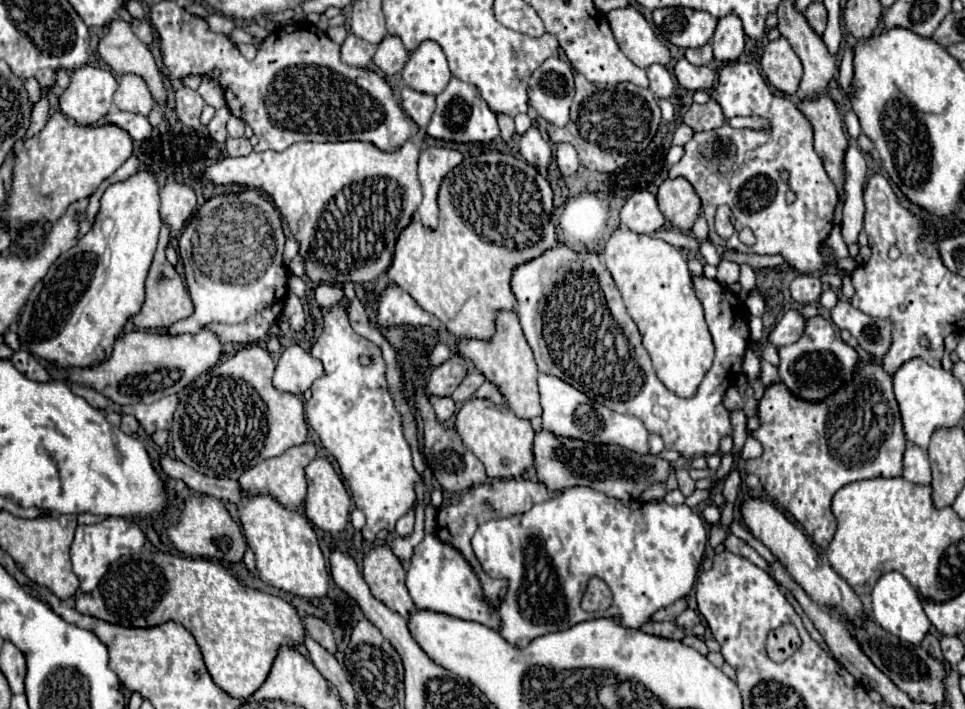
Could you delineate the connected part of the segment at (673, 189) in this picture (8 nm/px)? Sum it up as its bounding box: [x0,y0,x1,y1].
[658,178,700,232]

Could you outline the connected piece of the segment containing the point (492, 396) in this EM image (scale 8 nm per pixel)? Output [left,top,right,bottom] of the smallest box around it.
[474,382,504,404]

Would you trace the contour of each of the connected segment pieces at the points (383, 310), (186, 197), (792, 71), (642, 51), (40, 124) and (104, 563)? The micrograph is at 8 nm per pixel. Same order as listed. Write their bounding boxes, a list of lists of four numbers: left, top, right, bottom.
[[378,285,436,326],[160,182,196,240],[760,36,802,94],[608,8,670,68],[22,96,48,142],[70,516,146,592]]

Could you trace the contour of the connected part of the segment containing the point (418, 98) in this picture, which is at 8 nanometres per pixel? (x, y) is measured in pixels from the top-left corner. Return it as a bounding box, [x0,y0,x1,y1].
[402,86,436,128]

